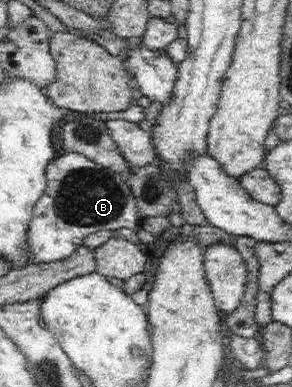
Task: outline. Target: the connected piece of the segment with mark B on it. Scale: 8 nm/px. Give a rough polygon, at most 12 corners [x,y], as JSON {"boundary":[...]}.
{"boundary":[[65,151],[26,238],[29,263],[144,217],[126,176]]}

